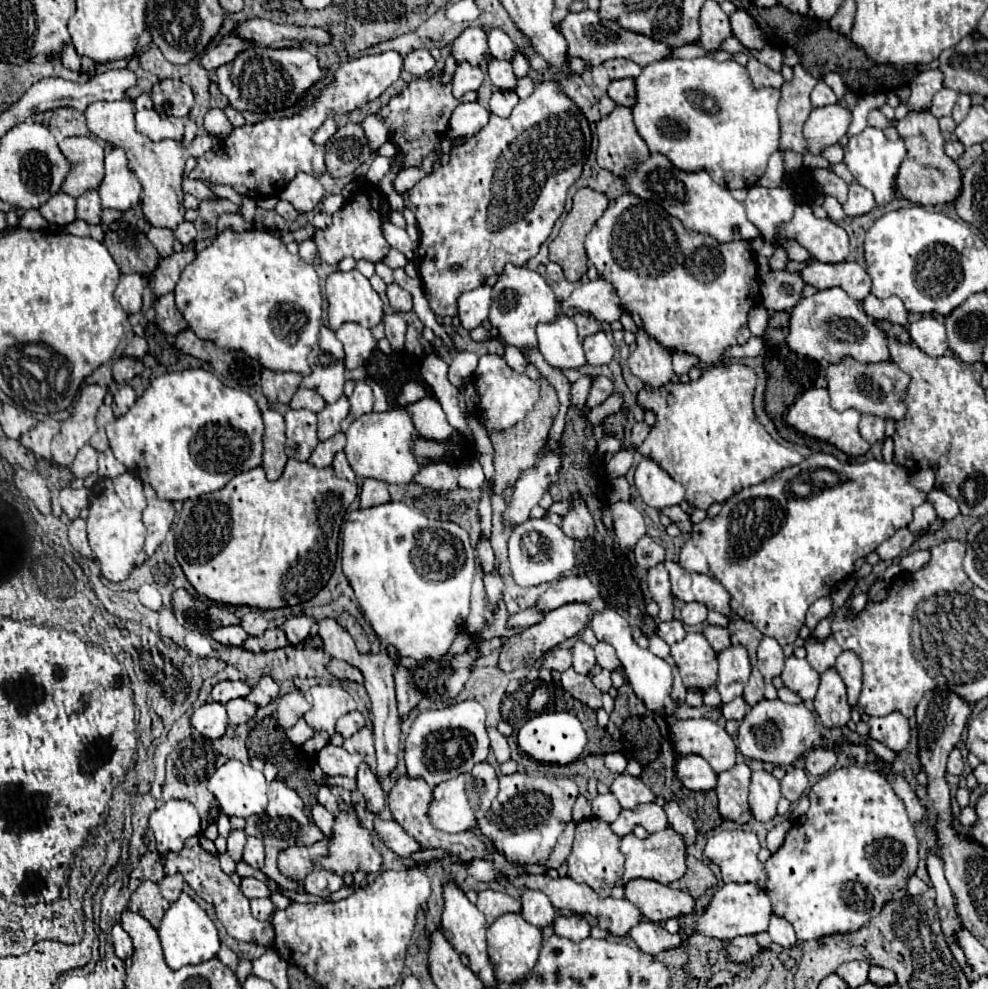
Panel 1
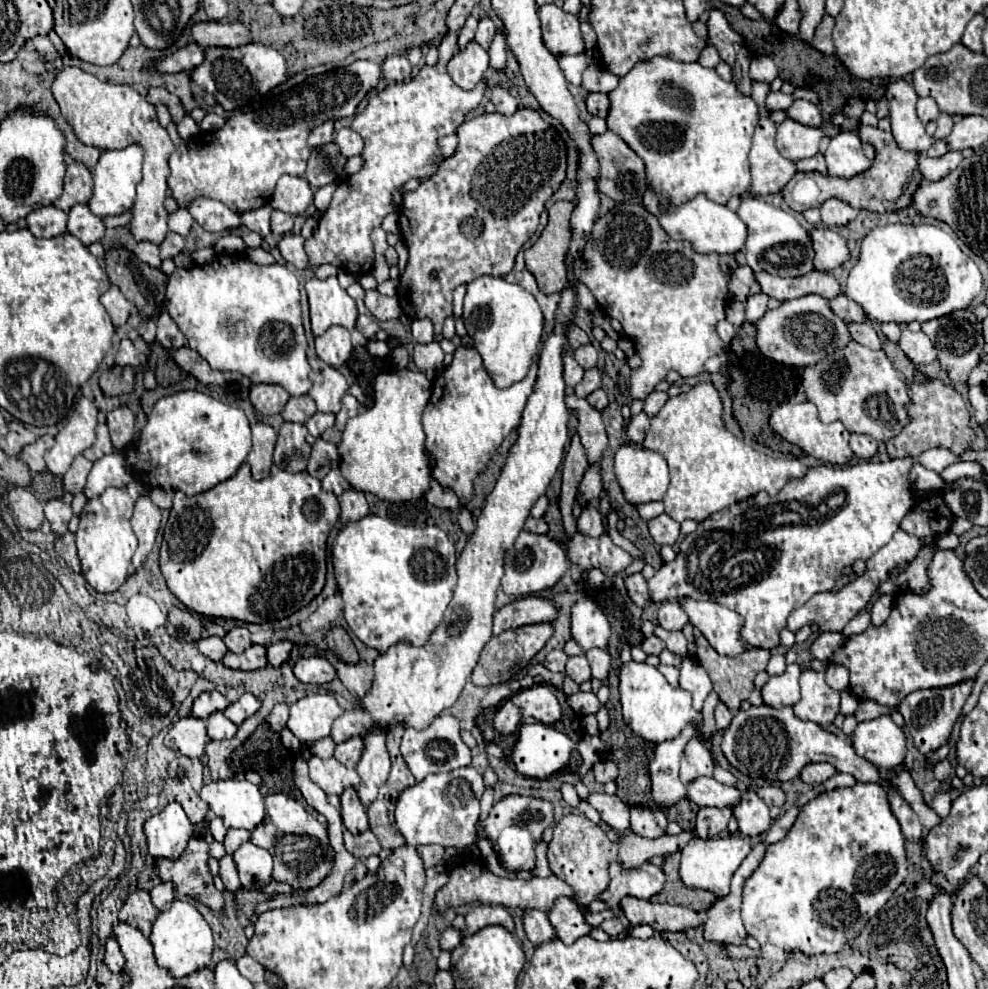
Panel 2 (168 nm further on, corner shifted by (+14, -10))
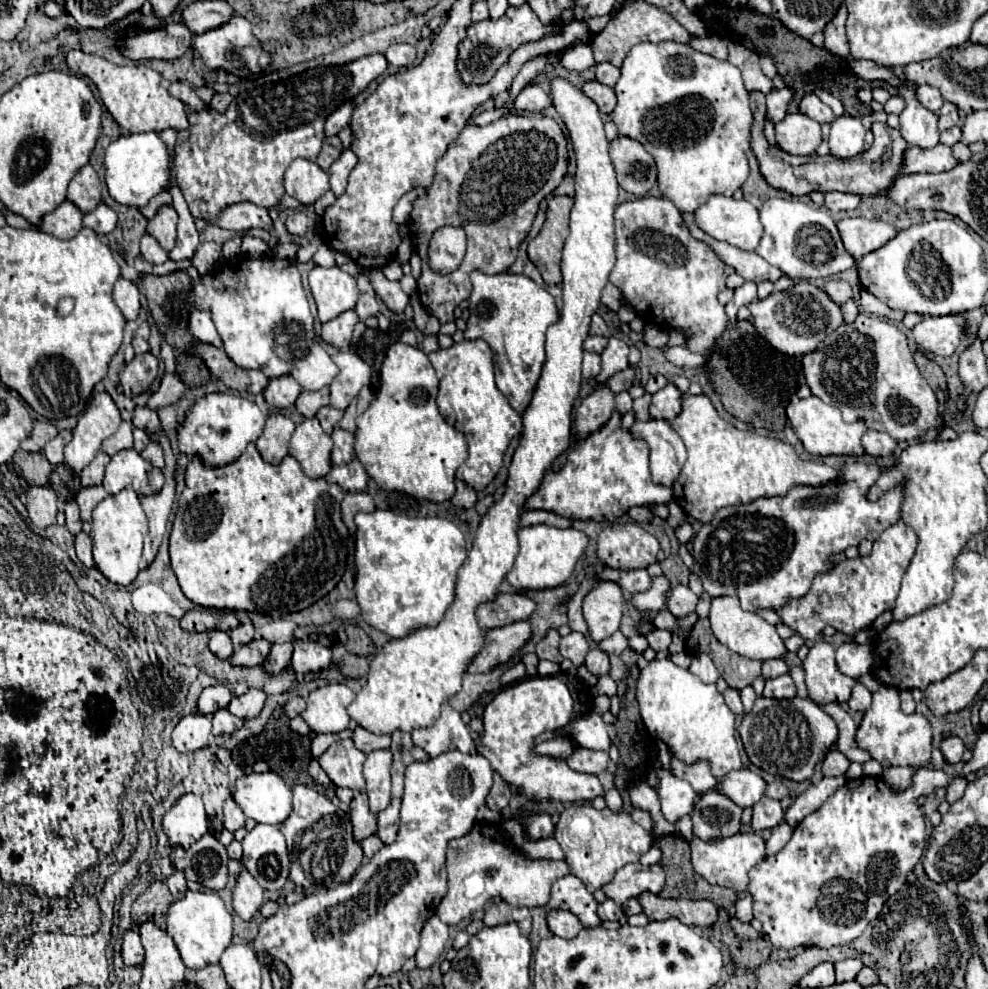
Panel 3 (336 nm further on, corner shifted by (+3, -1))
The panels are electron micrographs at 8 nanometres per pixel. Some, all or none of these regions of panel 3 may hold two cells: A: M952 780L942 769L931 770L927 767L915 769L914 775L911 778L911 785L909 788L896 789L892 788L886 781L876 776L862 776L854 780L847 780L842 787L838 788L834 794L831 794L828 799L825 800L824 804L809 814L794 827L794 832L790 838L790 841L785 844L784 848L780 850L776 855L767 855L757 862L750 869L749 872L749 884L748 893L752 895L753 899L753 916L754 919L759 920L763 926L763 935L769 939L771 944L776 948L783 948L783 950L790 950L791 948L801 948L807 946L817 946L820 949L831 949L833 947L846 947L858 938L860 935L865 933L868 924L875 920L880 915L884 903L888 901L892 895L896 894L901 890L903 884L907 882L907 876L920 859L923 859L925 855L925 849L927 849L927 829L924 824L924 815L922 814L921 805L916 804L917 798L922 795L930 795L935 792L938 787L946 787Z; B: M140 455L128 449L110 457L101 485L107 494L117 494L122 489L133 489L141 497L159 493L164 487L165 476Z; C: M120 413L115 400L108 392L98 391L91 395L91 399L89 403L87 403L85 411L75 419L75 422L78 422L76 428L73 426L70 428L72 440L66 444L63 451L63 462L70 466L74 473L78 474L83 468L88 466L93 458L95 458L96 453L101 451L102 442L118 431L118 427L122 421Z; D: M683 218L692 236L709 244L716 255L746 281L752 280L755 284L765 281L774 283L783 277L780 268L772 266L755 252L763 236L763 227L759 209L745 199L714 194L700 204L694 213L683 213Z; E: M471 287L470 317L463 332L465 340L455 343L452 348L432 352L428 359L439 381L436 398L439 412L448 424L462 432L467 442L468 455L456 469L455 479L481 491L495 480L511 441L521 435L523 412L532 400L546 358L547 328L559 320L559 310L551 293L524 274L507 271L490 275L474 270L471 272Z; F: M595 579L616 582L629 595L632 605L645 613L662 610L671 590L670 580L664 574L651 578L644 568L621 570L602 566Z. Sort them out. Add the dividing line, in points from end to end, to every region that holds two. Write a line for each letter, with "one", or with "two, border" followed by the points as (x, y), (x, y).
A: one
B: one
C: one
D: two, border (693, 213), (693, 221), (710, 236), (735, 247), (754, 251)
E: two, border (465, 339), (479, 338), (487, 343), (492, 353), (495, 385), (522, 415)
F: two, border (653, 578), (648, 589), (628, 594)

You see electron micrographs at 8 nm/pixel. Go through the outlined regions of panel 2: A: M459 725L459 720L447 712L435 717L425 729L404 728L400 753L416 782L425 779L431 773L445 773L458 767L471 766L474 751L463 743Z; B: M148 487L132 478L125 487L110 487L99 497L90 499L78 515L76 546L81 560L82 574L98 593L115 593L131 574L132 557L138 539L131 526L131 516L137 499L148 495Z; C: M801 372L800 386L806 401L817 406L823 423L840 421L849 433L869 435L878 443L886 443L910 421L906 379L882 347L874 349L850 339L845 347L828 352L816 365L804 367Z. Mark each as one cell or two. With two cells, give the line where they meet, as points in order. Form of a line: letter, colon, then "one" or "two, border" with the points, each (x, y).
A: one
B: one
C: one

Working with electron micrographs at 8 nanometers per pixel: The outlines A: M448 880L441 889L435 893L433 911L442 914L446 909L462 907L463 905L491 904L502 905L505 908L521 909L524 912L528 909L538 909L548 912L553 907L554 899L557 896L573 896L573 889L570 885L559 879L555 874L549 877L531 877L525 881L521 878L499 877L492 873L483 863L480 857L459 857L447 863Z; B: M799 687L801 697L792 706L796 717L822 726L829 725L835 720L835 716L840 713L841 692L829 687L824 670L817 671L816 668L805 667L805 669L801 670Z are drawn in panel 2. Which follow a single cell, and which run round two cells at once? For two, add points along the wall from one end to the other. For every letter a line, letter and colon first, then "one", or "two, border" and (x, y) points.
A: one
B: one

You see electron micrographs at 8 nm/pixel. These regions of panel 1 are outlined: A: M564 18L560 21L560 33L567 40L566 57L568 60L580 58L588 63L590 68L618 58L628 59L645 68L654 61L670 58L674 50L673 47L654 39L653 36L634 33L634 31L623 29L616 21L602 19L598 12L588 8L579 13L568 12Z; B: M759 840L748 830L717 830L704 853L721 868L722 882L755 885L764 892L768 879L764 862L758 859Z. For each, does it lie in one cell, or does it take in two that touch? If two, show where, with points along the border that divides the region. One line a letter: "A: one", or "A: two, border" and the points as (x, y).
A: one
B: one

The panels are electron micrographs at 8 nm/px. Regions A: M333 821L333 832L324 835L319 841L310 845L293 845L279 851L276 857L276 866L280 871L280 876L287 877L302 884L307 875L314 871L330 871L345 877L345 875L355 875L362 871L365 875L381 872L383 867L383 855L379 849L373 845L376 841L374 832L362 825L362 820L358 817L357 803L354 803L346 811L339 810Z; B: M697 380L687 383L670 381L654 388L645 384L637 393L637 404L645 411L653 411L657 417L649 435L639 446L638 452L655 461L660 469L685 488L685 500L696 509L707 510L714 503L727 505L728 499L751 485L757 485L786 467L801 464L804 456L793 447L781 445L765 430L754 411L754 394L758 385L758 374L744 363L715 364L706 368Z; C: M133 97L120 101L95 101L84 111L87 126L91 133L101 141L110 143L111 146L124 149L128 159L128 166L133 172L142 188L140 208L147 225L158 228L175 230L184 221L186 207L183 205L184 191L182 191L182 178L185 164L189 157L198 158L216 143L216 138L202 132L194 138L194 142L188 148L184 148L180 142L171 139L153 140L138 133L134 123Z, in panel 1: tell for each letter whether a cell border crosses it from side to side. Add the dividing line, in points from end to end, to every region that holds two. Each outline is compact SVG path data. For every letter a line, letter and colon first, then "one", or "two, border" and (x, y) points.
A: one
B: one
C: one

